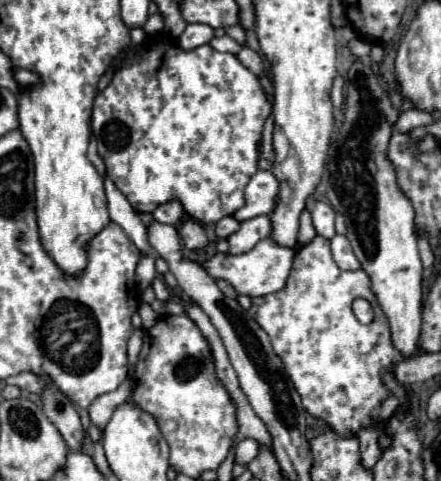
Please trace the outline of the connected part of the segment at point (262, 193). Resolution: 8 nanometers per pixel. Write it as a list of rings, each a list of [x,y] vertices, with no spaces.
[[[258,171],[244,189],[246,205],[238,209],[232,217],[238,221],[254,219],[258,215],[270,215],[276,205],[278,195],[278,181],[270,171]]]

